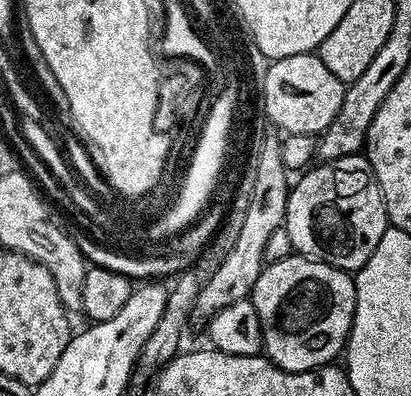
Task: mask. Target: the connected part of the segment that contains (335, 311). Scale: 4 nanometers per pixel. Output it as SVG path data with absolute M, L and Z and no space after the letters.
M291 254L282 261L274 261L269 263L262 270L262 274L258 278L258 282L254 286L250 297L254 310L258 310L258 318L262 322L262 338L264 339L263 355L267 356L272 363L276 364L282 370L287 372L308 372L311 368L323 368L336 355L345 351L348 342L348 333L352 331L352 319L354 318L354 310L356 309L356 281L343 268L336 268L333 264L327 264L324 260L313 260L310 256L302 256L299 254Z

